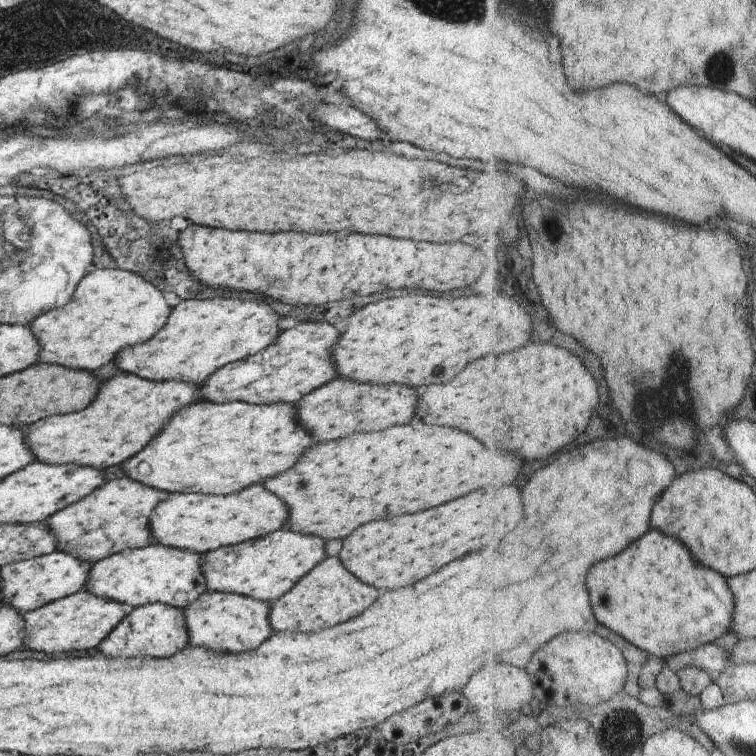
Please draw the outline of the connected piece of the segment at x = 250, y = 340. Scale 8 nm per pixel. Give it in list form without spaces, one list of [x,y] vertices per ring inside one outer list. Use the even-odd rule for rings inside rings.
[[[227,296],[182,300],[150,340],[120,350],[115,363],[123,373],[143,379],[177,380],[202,386],[215,370],[268,348],[282,332],[278,326],[280,318],[266,302]]]

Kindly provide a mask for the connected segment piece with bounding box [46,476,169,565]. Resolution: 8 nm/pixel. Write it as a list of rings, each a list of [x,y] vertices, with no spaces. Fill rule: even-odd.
[[[124,476],[104,482],[100,488],[90,491],[82,500],[54,512],[46,522],[52,534],[56,536],[58,552],[66,552],[78,560],[93,565],[122,549],[142,548],[152,544],[148,526],[150,514],[156,508],[156,504],[160,504],[168,496],[168,492],[144,486]]]

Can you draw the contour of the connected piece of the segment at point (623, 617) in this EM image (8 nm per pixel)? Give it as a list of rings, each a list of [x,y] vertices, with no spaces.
[[[662,530],[646,532],[640,538],[638,542],[630,542],[628,546],[632,548],[618,552],[616,558],[588,568],[586,582],[590,574],[590,588],[598,612],[596,616],[590,598],[594,620],[663,660],[712,643],[730,632],[736,610],[730,579],[712,568],[698,566],[688,545]]]

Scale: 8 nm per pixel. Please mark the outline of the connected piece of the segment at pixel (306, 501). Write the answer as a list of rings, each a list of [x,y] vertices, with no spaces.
[[[410,422],[408,426],[394,426],[394,428],[388,428],[384,432],[374,432],[374,434],[352,434],[348,438],[342,438],[342,440],[336,440],[336,442],[323,442],[318,443],[304,450],[300,462],[290,468],[288,472],[272,478],[272,480],[264,480],[262,484],[266,490],[270,490],[274,496],[277,496],[288,506],[288,520],[286,520],[286,528],[292,530],[292,532],[298,532],[298,534],[304,534],[304,536],[319,536],[327,540],[344,540],[348,534],[352,534],[360,524],[366,524],[370,520],[382,520],[384,516],[400,516],[406,512],[420,512],[420,510],[426,510],[426,508],[432,508],[432,506],[440,506],[440,504],[446,504],[450,500],[456,500],[460,496],[466,496],[468,492],[476,492],[480,488],[500,488],[500,486],[506,486],[506,484],[514,484],[520,474],[522,474],[522,464],[524,460],[522,458],[510,458],[514,454],[502,454],[498,452],[490,452],[490,448],[484,448],[480,442],[474,440],[472,436],[465,432],[460,432],[453,428],[442,428],[441,426],[430,426],[426,422]]]

